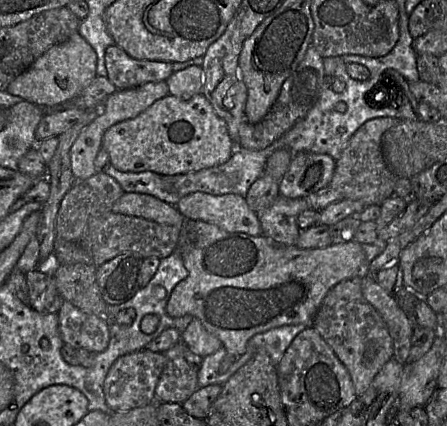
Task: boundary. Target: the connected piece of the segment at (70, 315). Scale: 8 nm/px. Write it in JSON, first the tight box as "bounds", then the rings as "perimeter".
{"bounds":[57,299,110,354],"perimeter":[[[64,299],[57,315],[64,344],[96,354],[107,348],[110,323],[104,316],[85,313]]]}

